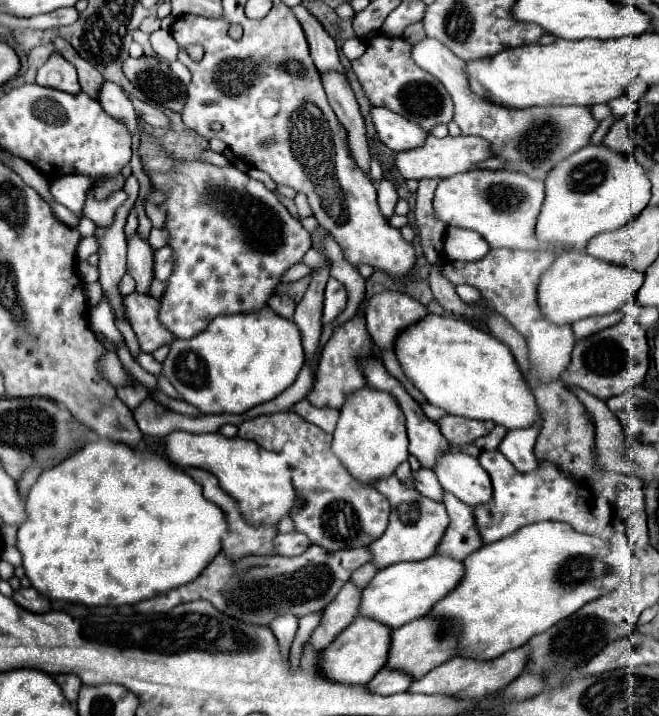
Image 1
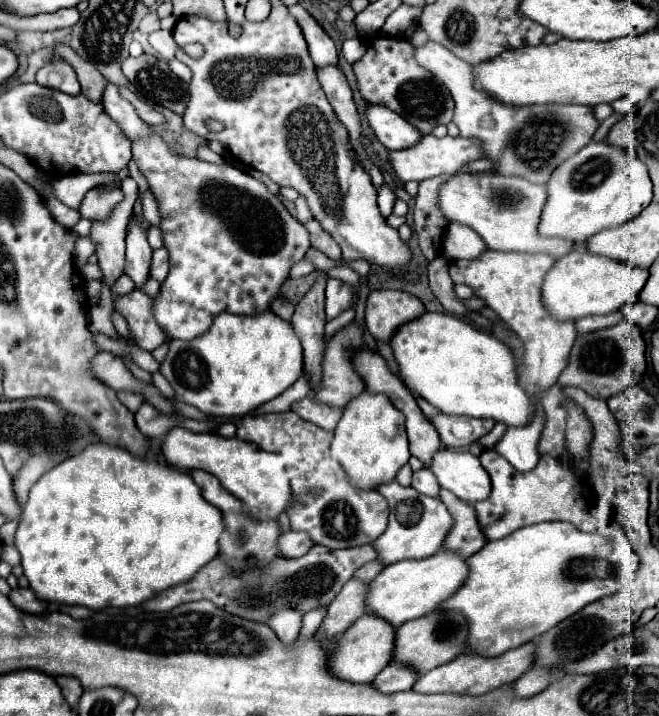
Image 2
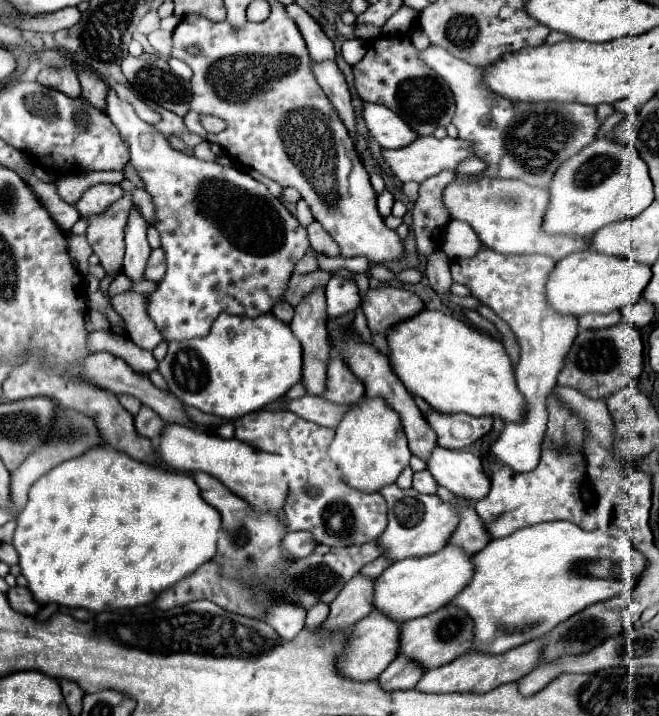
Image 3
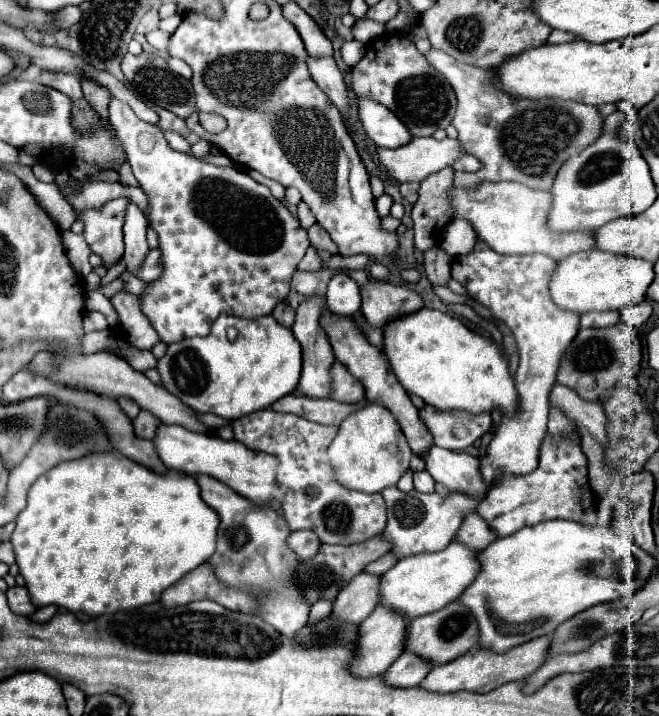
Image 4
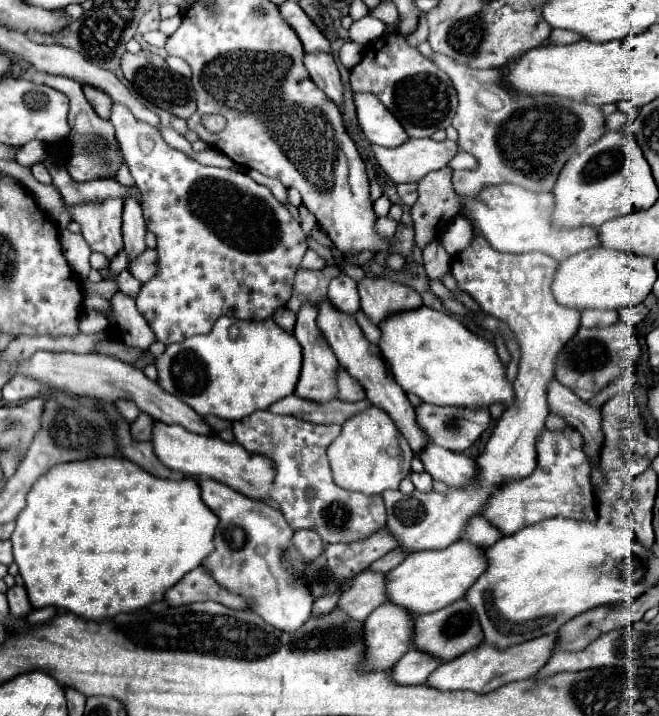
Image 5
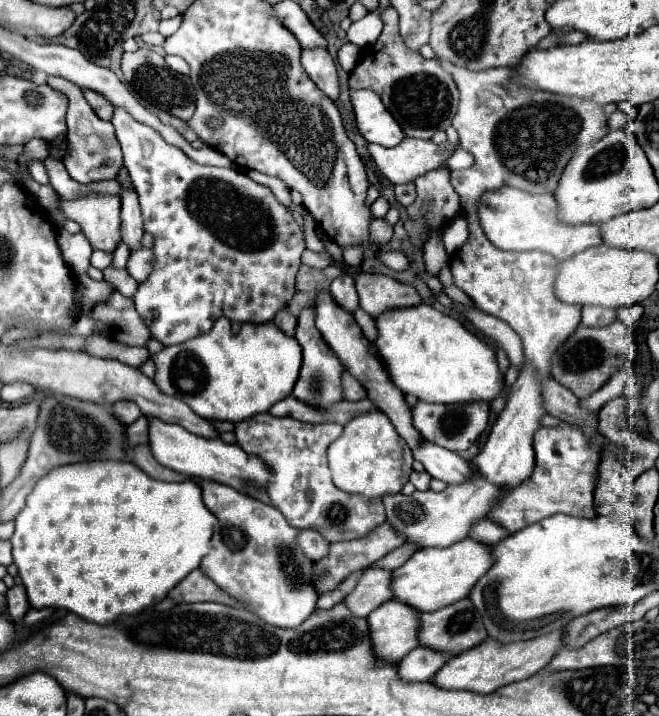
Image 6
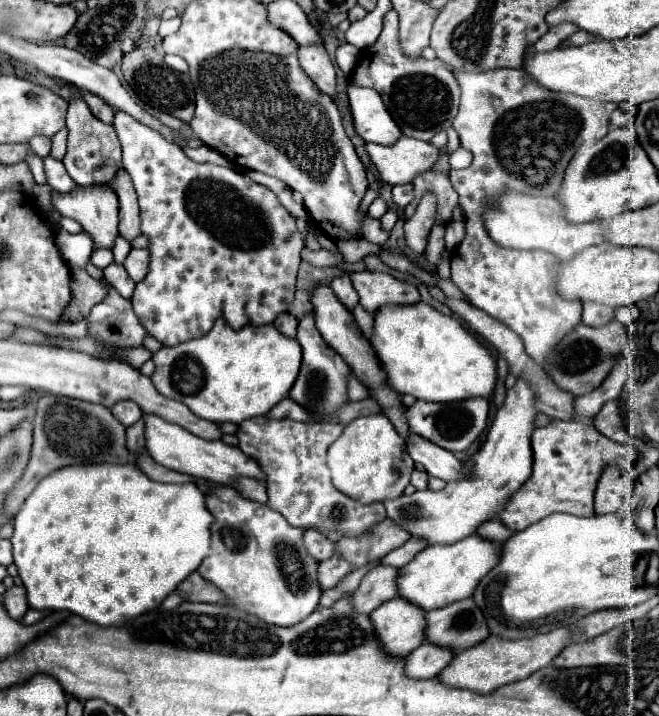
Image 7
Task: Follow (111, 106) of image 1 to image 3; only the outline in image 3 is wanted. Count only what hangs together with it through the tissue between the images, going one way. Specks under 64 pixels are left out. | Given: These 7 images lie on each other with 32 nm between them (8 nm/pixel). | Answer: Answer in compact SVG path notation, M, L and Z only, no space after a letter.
M112 88L106 96L106 114L128 142L130 162L136 166L138 176L144 180L146 190L156 204L156 230L162 238L168 270L152 296L148 296L148 314L156 322L164 340L188 340L208 334L212 322L220 312L256 318L272 310L274 302L284 296L288 276L294 264L310 248L308 232L286 210L280 198L272 198L268 188L254 180L250 174L234 166L204 162L174 150L168 140L150 124L142 122L134 108L120 100Z

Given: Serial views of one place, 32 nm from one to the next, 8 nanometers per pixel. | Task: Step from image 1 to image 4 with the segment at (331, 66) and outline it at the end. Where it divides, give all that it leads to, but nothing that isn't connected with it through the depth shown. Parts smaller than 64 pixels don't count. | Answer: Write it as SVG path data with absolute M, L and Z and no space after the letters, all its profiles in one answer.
M288 2L282 8L284 8L284 16L288 16L288 20L300 32L310 56L334 56L332 42L324 36L324 32L318 28L318 24L296 2Z

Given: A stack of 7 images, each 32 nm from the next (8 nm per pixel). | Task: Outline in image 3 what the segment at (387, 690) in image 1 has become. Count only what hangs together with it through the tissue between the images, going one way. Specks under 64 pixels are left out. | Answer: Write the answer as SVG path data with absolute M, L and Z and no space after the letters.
M396 658L384 674L380 674L376 680L380 686L384 686L386 690L408 690L408 688L414 688L416 682L422 678L424 672L420 672L416 668L416 664L410 660L400 660Z

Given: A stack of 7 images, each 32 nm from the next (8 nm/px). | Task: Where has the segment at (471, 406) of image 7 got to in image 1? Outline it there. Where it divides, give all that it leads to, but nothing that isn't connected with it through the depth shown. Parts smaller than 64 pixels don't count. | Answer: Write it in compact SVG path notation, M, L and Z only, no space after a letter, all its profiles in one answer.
M446 416L438 422L442 434L448 438L450 444L470 444L480 436L486 436L492 432L494 424L492 422L480 422L480 420L470 420L462 416Z

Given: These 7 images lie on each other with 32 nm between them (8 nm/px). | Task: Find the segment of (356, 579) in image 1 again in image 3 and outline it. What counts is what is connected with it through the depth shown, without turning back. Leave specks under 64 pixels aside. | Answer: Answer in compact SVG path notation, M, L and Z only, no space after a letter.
M380 556L376 562L370 562L370 564L366 564L358 574L362 574L362 576L366 576L366 578L376 578L376 576L380 576L382 572L384 572L384 568L388 568L390 566L390 562L384 558L384 556Z

